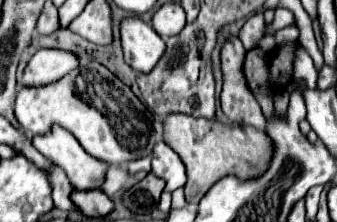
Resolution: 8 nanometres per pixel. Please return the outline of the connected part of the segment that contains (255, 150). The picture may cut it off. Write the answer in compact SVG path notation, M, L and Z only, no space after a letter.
M166 115L164 121L164 141L178 153L182 163L188 167L188 183L184 187L190 205L198 205L206 191L220 181L224 175L236 175L240 179L250 179L268 167L272 155L272 143L268 135L248 125L218 123L212 119L196 119L188 115Z

